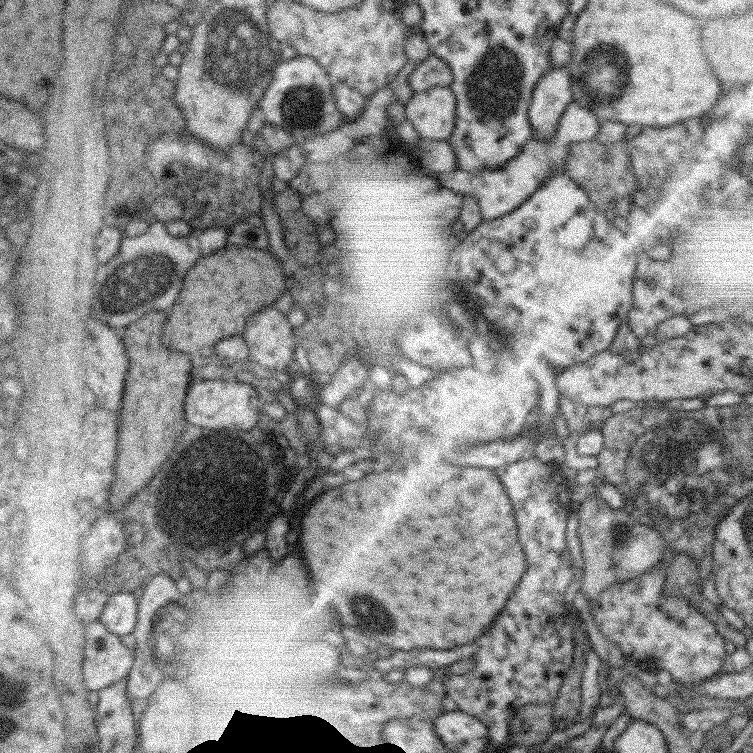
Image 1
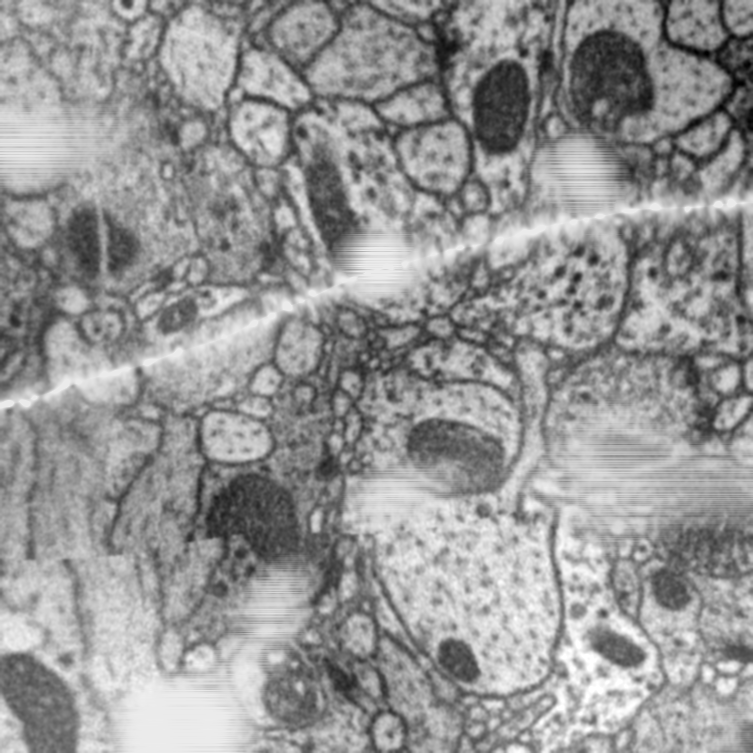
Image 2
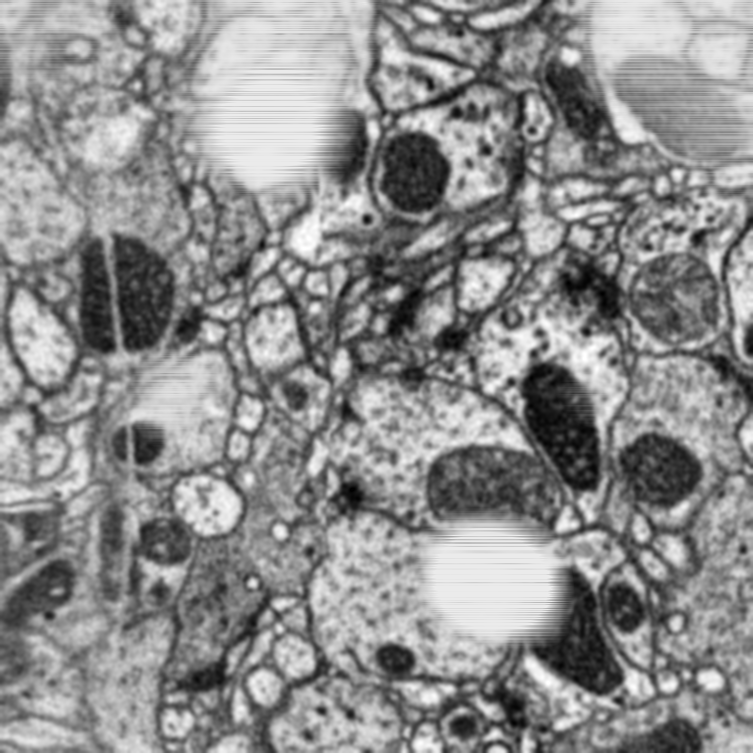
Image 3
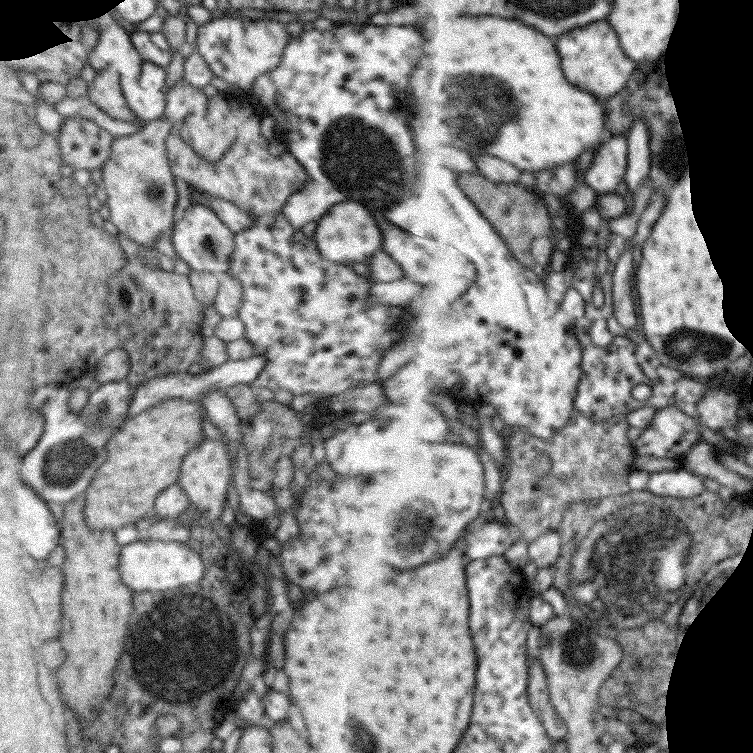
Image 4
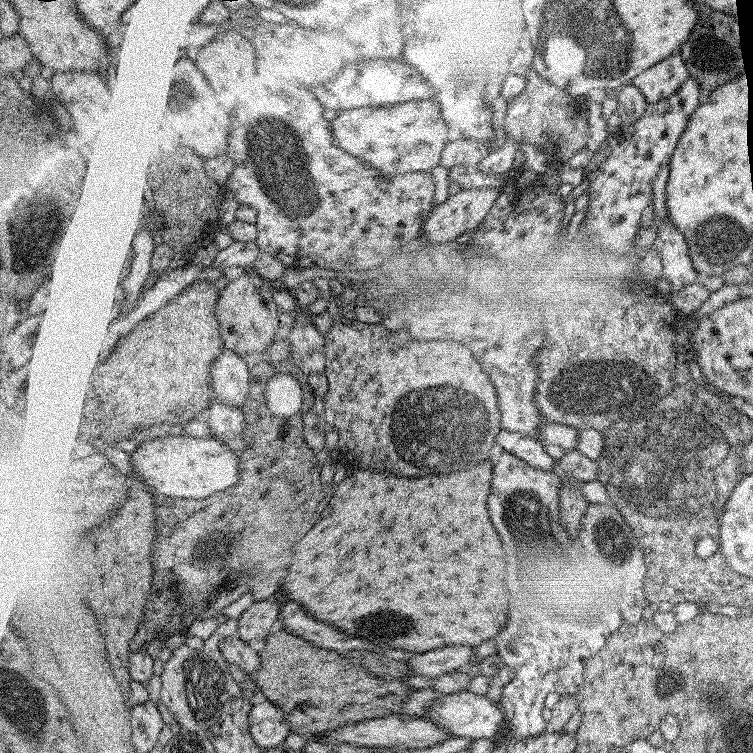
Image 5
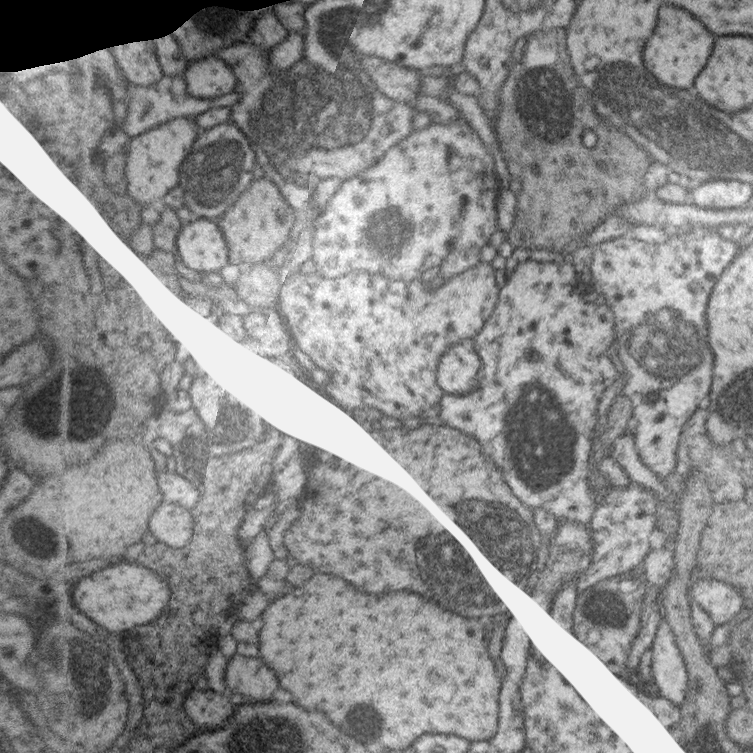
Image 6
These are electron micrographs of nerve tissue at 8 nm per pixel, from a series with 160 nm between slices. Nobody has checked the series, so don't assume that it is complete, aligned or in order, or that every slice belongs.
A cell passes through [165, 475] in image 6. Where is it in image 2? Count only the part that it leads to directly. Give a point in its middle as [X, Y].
[269, 381]

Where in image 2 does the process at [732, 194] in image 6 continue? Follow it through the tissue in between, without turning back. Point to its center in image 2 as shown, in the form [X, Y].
[703, 139]

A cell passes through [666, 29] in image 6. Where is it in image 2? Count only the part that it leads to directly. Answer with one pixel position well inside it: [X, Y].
[695, 21]

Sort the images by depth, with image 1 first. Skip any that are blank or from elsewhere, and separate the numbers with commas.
1, 4, 2, 5, 3, 6

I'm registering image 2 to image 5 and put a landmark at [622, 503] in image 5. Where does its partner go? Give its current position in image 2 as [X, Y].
[674, 558]

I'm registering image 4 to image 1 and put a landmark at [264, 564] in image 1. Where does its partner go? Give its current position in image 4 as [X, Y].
[262, 712]

